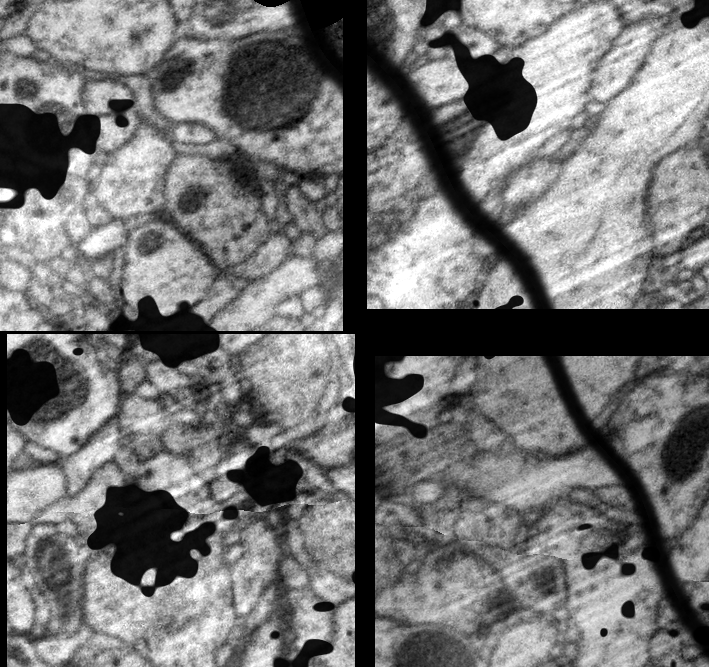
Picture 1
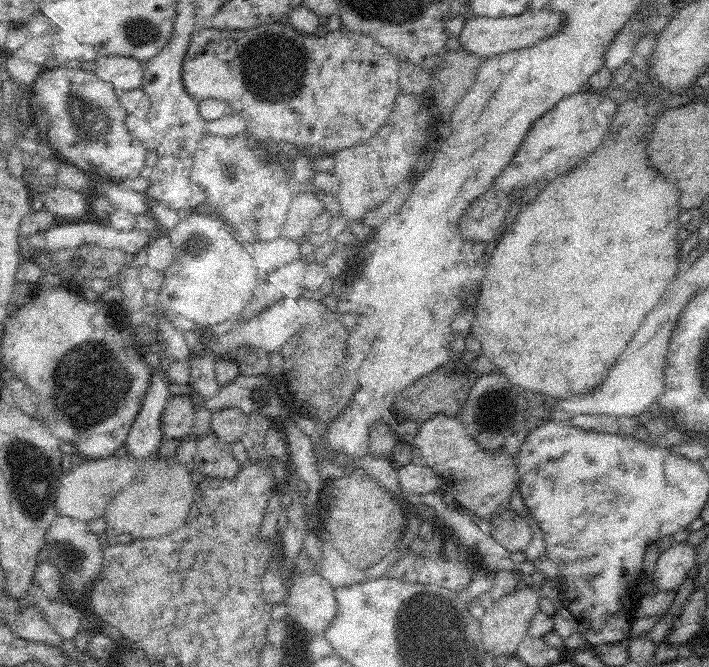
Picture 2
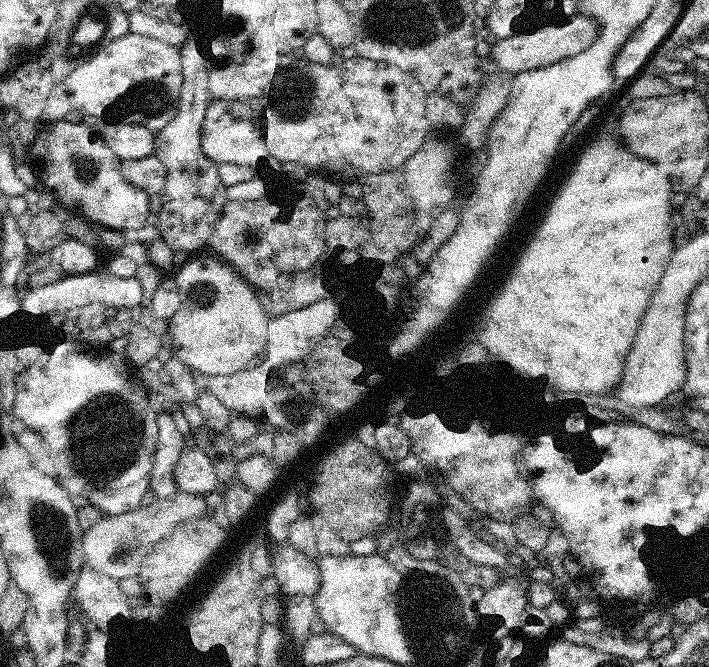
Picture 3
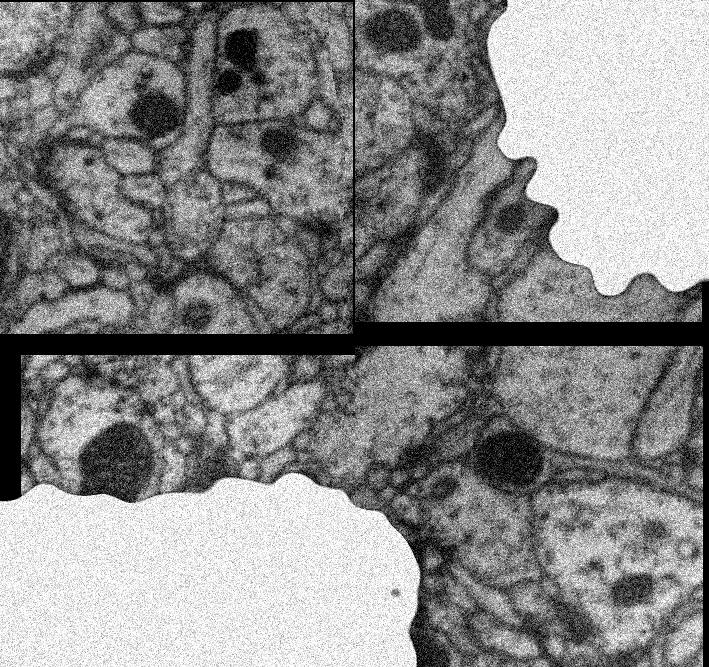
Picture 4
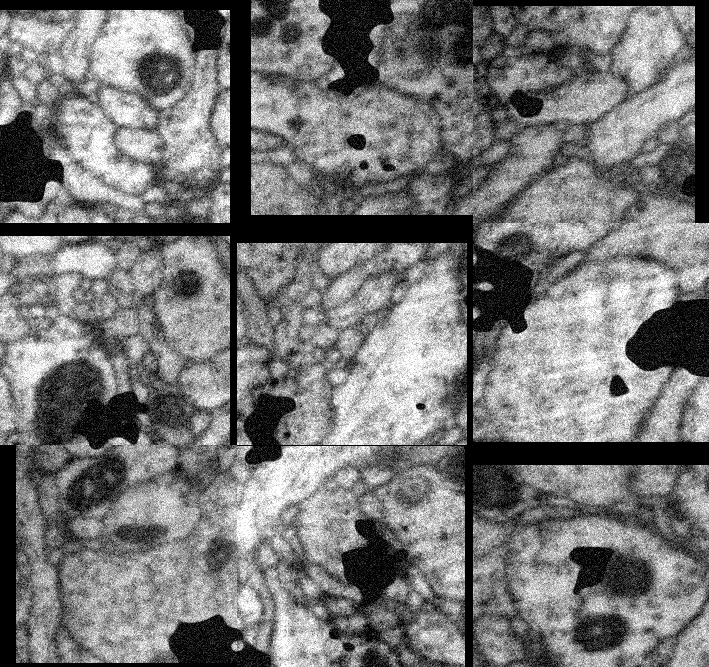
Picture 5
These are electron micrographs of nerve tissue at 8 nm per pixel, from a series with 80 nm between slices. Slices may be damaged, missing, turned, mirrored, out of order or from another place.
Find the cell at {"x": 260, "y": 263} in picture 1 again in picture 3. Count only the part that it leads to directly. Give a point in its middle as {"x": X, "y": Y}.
{"x": 347, "y": 233}

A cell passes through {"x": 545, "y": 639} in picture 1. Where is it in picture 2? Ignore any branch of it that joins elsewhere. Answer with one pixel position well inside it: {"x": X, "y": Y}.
{"x": 502, "y": 628}

